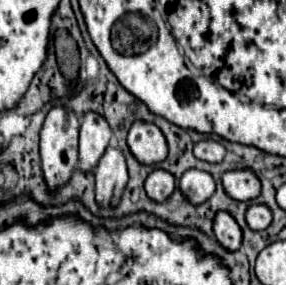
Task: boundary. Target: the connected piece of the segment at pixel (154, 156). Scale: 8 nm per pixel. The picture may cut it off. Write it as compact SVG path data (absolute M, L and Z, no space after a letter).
M143 120L133 122L127 144L141 164L155 164L167 156L167 140L163 132L155 124Z

